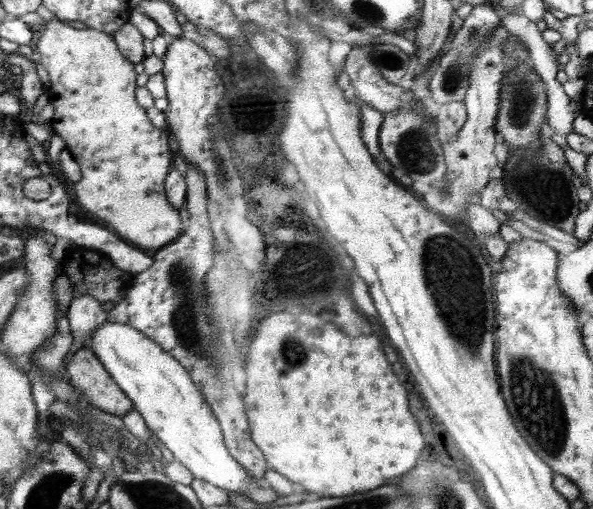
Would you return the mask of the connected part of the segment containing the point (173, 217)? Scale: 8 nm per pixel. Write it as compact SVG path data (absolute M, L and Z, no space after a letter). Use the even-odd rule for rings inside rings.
M54 17L52 20L45 22L43 27L38 29L37 38L33 43L35 52L41 55L39 63L46 69L49 74L50 82L48 86L48 96L51 103L54 105L55 111L53 119L51 120L51 128L55 134L62 137L65 142L65 148L68 152L74 156L74 160L79 164L81 168L80 180L74 183L74 190L76 192L77 202L80 202L90 214L94 214L96 218L108 222L108 226L114 228L116 234L129 242L132 246L145 250L149 253L155 253L160 248L172 242L175 238L178 238L185 229L186 221L182 220L180 210L176 210L168 202L168 197L165 191L165 178L168 176L170 169L173 166L174 160L174 145L172 144L172 138L168 128L156 128L151 120L148 118L146 109L138 105L136 102L134 92L136 92L136 72L134 71L134 65L126 57L122 56L118 51L114 37L108 33L96 30L96 29L76 29L69 26L63 21Z

